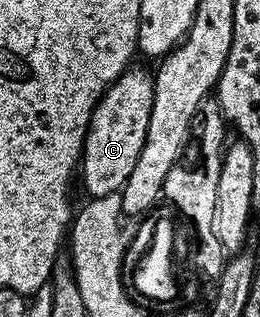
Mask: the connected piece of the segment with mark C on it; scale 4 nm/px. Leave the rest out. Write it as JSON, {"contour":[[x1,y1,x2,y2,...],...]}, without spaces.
{"contour":[[128,66,108,85,91,114,81,156,83,187,88,196,122,192,129,173,133,173,133,165,137,165,137,157,141,157,145,133,149,133,149,113,153,113,155,81,150,70,142,71,135,66]]}

